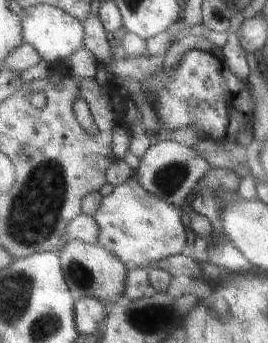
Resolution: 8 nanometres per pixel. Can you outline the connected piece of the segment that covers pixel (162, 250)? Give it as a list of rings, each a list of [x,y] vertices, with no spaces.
[[[137,171],[124,185],[116,187],[111,195],[103,197],[95,217],[100,224],[100,240],[97,242],[114,252],[130,270],[156,268],[160,260],[182,254],[190,242],[184,224],[184,210],[148,192]]]

